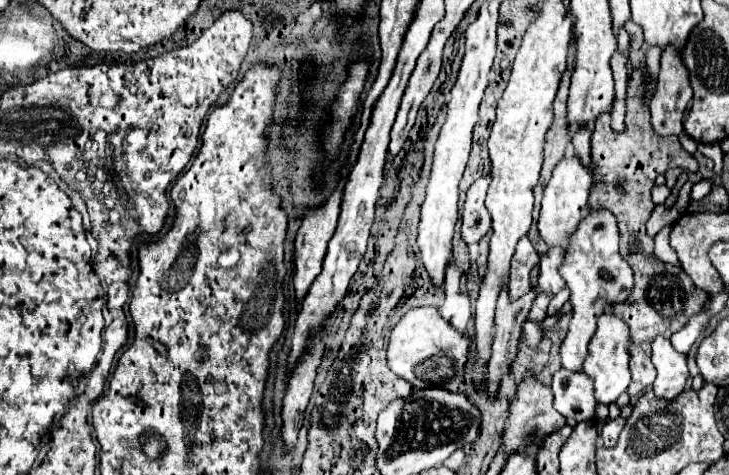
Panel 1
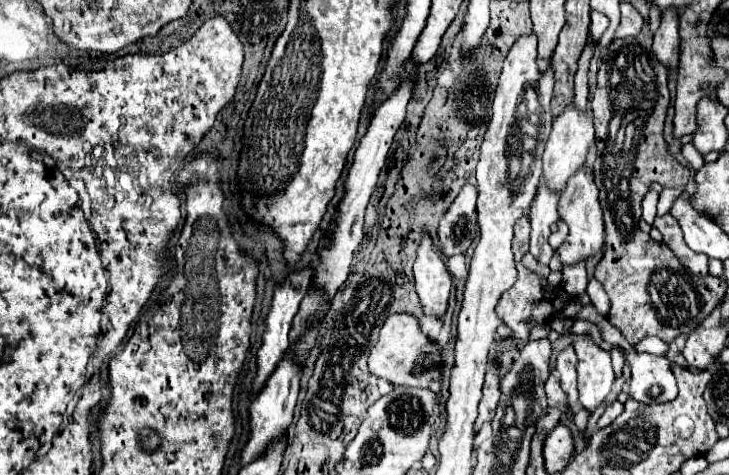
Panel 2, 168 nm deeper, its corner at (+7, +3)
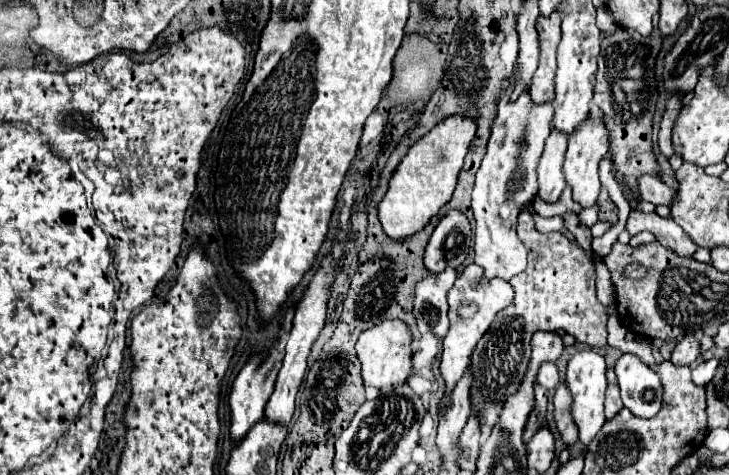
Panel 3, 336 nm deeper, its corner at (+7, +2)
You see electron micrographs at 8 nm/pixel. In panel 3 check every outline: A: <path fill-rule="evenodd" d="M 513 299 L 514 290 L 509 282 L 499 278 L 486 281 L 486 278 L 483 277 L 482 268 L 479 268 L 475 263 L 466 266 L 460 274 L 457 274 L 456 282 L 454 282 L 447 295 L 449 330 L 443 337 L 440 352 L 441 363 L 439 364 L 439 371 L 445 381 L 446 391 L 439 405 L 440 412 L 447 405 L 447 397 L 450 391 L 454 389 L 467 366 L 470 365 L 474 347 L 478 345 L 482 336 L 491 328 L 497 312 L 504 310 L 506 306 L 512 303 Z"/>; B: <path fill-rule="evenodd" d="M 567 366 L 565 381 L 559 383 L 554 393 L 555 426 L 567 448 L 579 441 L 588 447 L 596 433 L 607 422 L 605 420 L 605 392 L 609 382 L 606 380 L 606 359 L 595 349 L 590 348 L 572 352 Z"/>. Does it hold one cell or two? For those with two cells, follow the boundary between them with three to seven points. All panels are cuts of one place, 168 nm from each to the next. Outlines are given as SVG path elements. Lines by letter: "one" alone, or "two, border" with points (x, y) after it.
A: one
B: two, border (565, 380), (572, 398), (571, 413), (573, 421), (577, 426), (579, 440)

